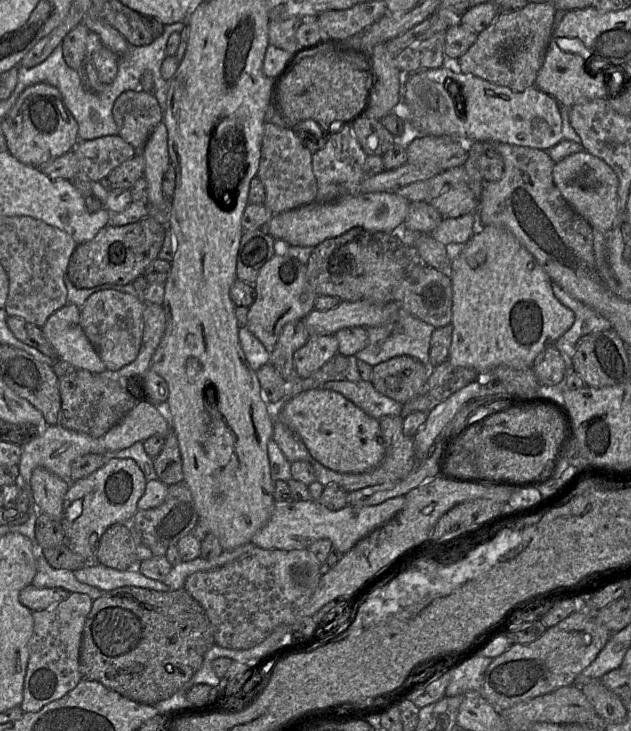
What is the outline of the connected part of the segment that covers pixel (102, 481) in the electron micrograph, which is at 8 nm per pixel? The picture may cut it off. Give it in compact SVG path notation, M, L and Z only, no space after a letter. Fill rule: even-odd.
M111 458L89 476L70 482L64 497L61 524L65 544L84 559L93 560L97 545L108 527L130 523L138 510L137 503L143 496L147 480L133 459Z

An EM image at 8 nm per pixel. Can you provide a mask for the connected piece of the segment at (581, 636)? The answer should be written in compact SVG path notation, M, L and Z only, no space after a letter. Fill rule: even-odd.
M575 611L557 625L547 628L536 641L529 644L512 644L502 655L494 658L485 672L481 696L500 714L503 709L517 703L574 685L582 671L596 659L611 636L606 628L596 622L595 613Z

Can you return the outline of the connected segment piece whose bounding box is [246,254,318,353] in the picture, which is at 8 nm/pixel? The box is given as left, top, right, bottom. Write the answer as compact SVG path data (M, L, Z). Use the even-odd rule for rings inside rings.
M274 255L260 269L254 284L256 300L249 307L246 327L271 353L283 327L292 321L304 319L312 310L318 294L307 278L307 266L288 255Z

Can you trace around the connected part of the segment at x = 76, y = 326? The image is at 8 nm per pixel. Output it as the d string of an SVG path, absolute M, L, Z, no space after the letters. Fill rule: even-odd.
M67 303L48 318L42 330L57 352L58 359L72 369L87 370L92 373L102 373L107 370L105 363L89 341L81 326L81 311L78 306Z

